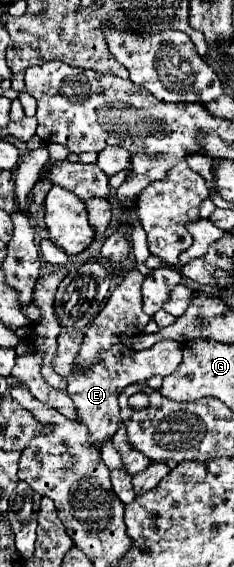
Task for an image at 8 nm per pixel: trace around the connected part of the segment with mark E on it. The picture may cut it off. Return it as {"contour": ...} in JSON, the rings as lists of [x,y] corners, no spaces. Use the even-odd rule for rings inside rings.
{"contour":[[[76,330],[62,332],[58,336],[58,348],[56,348],[52,364],[54,364],[54,370],[58,370],[60,376],[68,384],[66,392],[76,406],[78,422],[90,430],[90,442],[100,450],[102,444],[114,436],[114,432],[118,430],[118,424],[122,422],[120,420],[120,408],[118,408],[120,392],[126,386],[146,382],[148,378],[152,378],[156,374],[160,374],[160,376],[172,374],[182,360],[182,348],[174,340],[160,340],[152,348],[140,350],[140,352],[126,348],[122,344],[116,344],[108,352],[104,352],[102,360],[98,364],[94,364],[86,374],[74,374],[74,370],[72,370],[74,368],[74,356],[76,356],[80,344],[82,344],[82,332],[76,332]]]}

